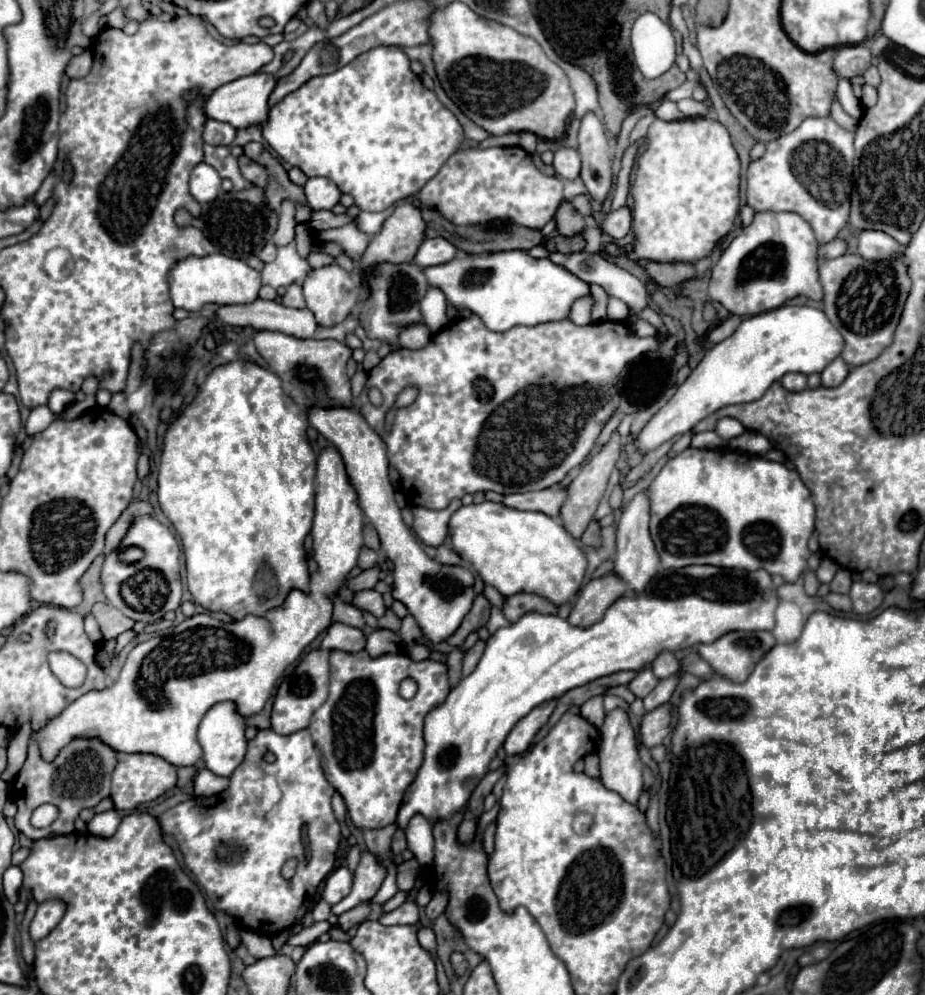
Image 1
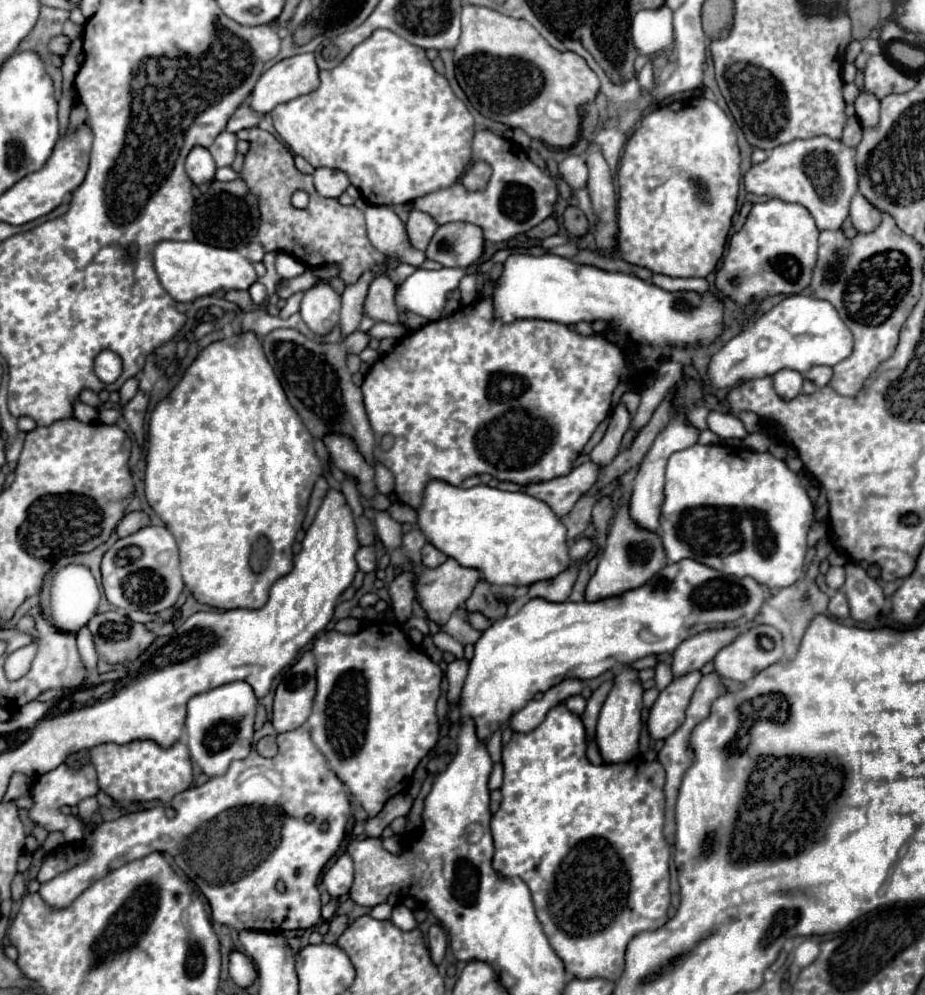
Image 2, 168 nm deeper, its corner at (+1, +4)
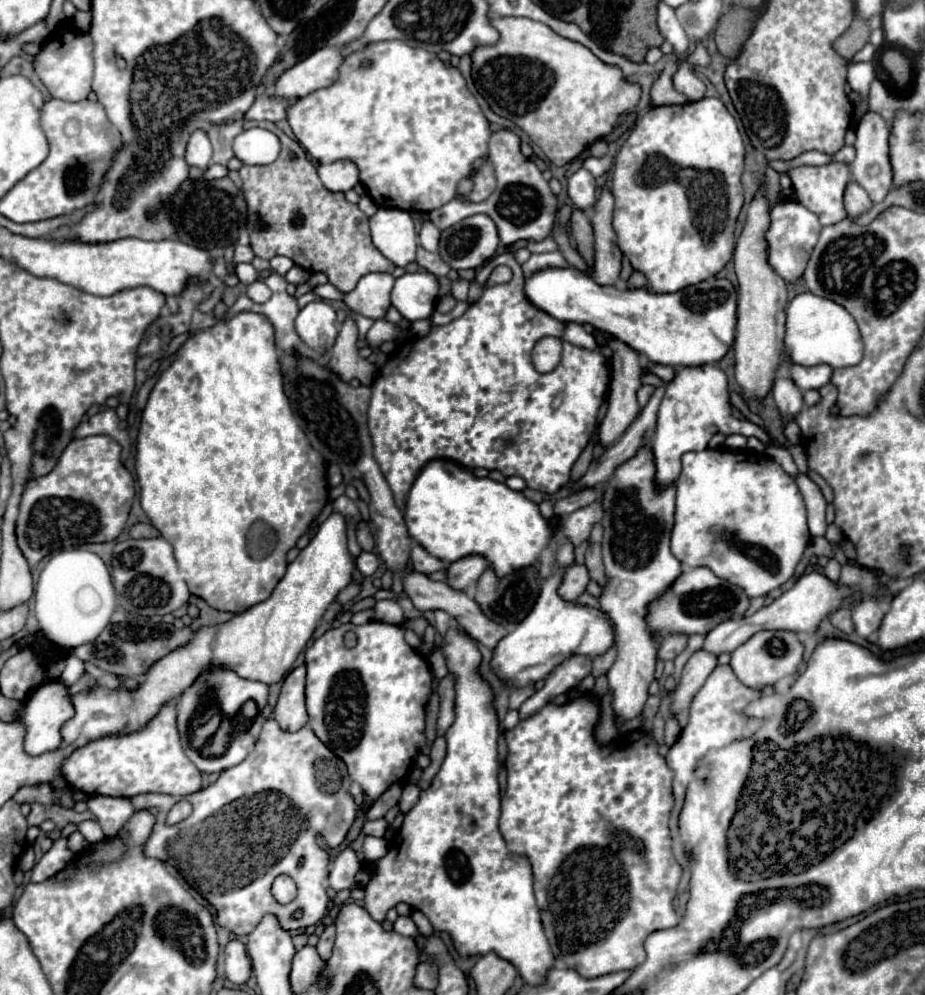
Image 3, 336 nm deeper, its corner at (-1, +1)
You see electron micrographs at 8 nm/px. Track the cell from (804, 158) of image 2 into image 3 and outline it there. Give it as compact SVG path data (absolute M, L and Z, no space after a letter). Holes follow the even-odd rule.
M828 163L822 167L796 167L790 169L792 185L796 189L796 201L808 207L818 215L822 225L834 225L846 217L846 209L842 205L842 193L846 189L846 181L850 181L850 169L846 163Z

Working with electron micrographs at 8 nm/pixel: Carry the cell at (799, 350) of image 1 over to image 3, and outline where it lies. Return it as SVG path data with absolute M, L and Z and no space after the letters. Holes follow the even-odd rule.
M814 293L796 295L786 307L786 337L784 337L784 353L786 359L798 365L820 365L826 363L834 369L854 367L862 361L864 345L854 317L838 303L818 297Z

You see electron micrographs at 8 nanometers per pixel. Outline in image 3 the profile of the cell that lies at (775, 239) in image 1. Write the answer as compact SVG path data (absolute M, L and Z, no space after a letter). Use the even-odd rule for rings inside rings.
M798 201L778 203L772 209L770 217L772 217L772 223L766 233L768 251L770 251L770 265L784 281L796 281L802 277L802 273L806 269L806 261L810 259L810 253L818 241L818 233L822 229L822 225L820 225L818 217L814 213L810 213Z

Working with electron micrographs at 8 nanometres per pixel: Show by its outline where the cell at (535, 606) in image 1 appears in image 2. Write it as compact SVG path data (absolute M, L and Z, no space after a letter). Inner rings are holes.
M572 564L566 572L558 574L554 580L544 580L544 582L536 582L528 588L528 598L544 598L550 602L566 602L572 590L572 584L576 580L578 568L576 564Z

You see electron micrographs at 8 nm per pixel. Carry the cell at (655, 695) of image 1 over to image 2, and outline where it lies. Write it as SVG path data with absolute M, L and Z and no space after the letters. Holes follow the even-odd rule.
M748 626L728 630L708 630L708 634L696 634L692 638L686 638L674 652L672 660L674 678L700 670L706 662L710 662L716 656L716 650L720 650L720 646L732 642L732 638L736 638L736 634L740 634L740 630L744 628Z

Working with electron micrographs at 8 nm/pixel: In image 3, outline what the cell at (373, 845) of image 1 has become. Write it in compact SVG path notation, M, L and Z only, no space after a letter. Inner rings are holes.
M380 817L380 819L374 819L374 821L366 821L364 823L364 829L362 833L364 835L374 835L374 837L384 837L384 831L386 831L386 819Z

